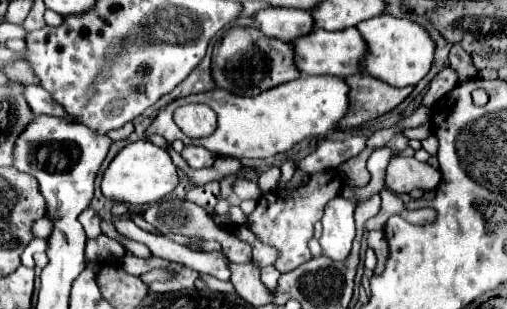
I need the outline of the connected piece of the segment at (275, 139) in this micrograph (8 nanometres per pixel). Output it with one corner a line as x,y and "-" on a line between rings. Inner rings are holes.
301,75
285,85
277,85
255,97
237,97
233,93
225,93
225,89
211,89
207,93
187,95
169,103
145,129
145,137
149,139
151,135
163,135
169,143
181,139
185,145
201,145
209,149
215,157
265,159
289,151
293,145
307,137
319,137
333,131
337,121
347,111
347,91
349,89
345,81
333,75
-
187,103
207,103
217,113
217,129
211,133
211,137
191,139
177,127
177,123
173,121
173,111

